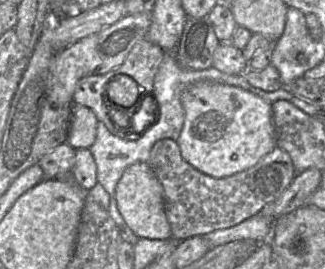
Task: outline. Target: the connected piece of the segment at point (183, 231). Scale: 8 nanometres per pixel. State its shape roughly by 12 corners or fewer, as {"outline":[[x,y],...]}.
{"outline":[[155,142],[175,241],[243,222],[297,173],[276,146],[252,167],[214,178],[178,143]]}

